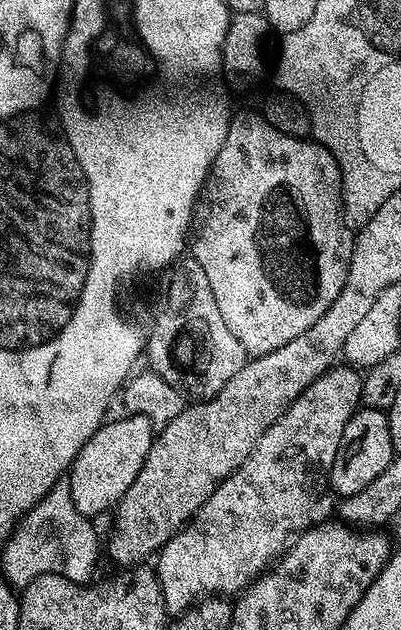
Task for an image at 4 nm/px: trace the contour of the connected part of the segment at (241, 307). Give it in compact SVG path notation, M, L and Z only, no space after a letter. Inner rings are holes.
M246 111L243 115L235 114L230 120L230 128L224 137L224 145L220 145L220 153L216 153L216 161L210 166L210 173L206 177L202 194L194 205L194 222L192 224L192 238L188 243L189 254L193 262L204 269L204 277L208 277L208 285L212 285L212 297L216 297L216 306L228 324L228 330L240 345L244 345L247 356L272 353L272 349L280 349L280 345L288 345L309 329L316 325L320 317L324 317L324 309L336 301L340 289L344 289L344 281L348 277L348 265L354 248L354 235L352 228L346 221L344 204L342 202L342 170L327 147L310 137L297 139L288 133L280 133L280 129L272 129L268 125L265 114Z

